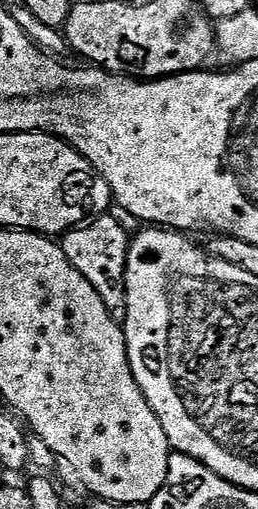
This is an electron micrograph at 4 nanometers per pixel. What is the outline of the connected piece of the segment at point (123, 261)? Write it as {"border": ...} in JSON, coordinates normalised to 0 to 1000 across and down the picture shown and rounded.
{"border":[[[372,424],[349,438],[240,460],[236,479],[252,509],[267,509],[267,517],[283,517],[283,525],[298,525],[298,532],[314,532],[345,556],[360,556],[430,625],[473,635],[492,623],[492,495],[508,483],[508,466],[488,446],[430,424]]]}

